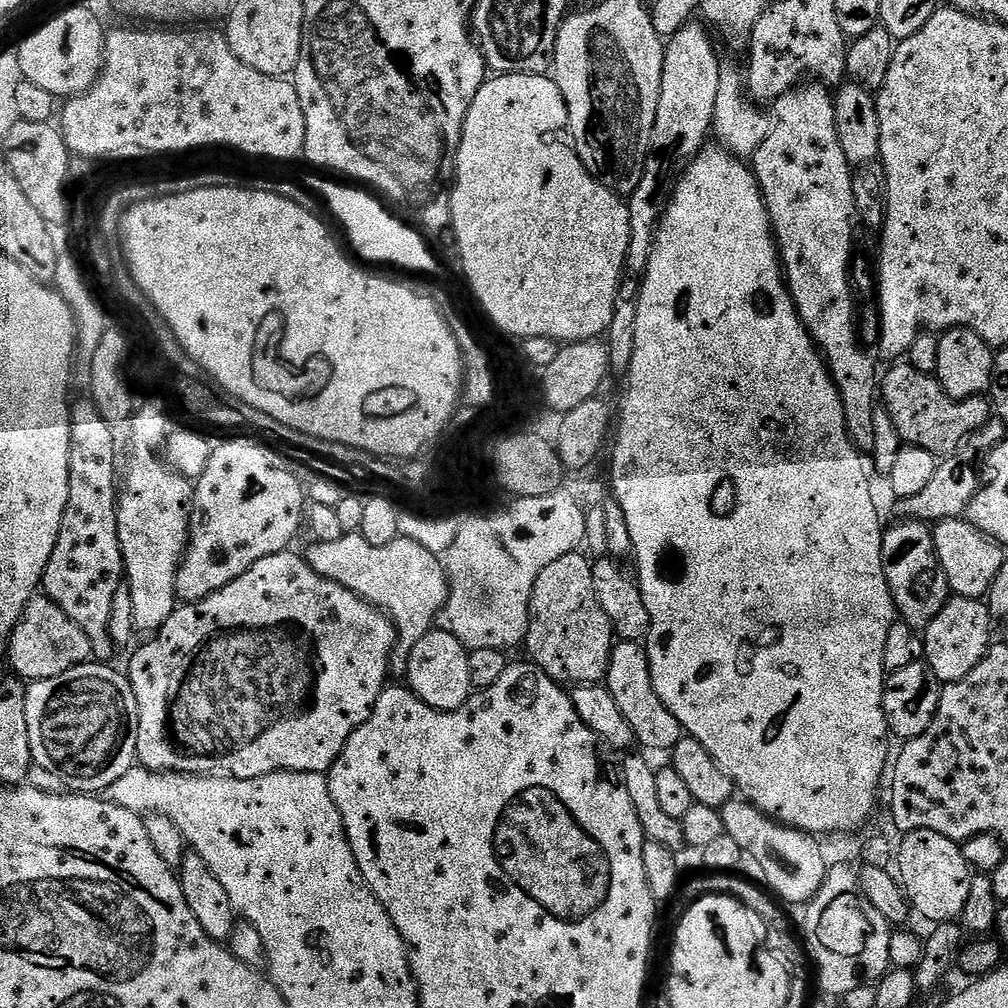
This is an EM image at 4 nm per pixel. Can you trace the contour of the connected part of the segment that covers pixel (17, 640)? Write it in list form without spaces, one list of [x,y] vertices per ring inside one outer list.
[[[37,594],[26,606],[18,626],[12,632],[6,660],[7,663],[12,663],[11,671],[20,680],[31,682],[60,676],[79,664],[89,663],[92,655],[90,638],[86,638],[86,634],[53,600],[43,594]]]

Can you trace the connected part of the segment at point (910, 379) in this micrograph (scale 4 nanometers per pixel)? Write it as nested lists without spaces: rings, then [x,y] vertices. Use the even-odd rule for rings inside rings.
[[[907,362],[896,364],[882,376],[882,404],[892,416],[901,441],[913,448],[933,452],[937,458],[952,455],[990,418],[987,399],[955,400],[947,396],[935,375],[920,372]]]

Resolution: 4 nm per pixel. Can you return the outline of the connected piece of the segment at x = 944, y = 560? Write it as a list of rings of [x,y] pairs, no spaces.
[[[964,518],[939,521],[932,528],[932,541],[949,589],[956,596],[965,596],[971,600],[987,597],[994,578],[998,578],[998,570],[1002,570],[1005,549]]]

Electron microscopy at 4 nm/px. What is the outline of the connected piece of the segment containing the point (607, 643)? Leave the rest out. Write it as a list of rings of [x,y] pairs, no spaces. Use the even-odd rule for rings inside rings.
[[[579,551],[566,554],[556,562],[551,562],[542,570],[534,582],[532,601],[529,604],[529,632],[526,647],[531,663],[541,668],[546,675],[557,682],[569,680],[572,686],[596,686],[607,677],[608,664],[612,660],[614,633],[612,623],[602,610],[594,590],[592,564]]]

